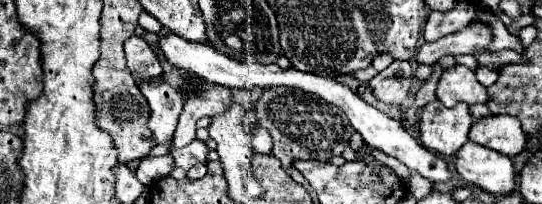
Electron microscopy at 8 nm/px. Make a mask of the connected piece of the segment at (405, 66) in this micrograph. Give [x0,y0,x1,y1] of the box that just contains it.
[369,61,413,103]

